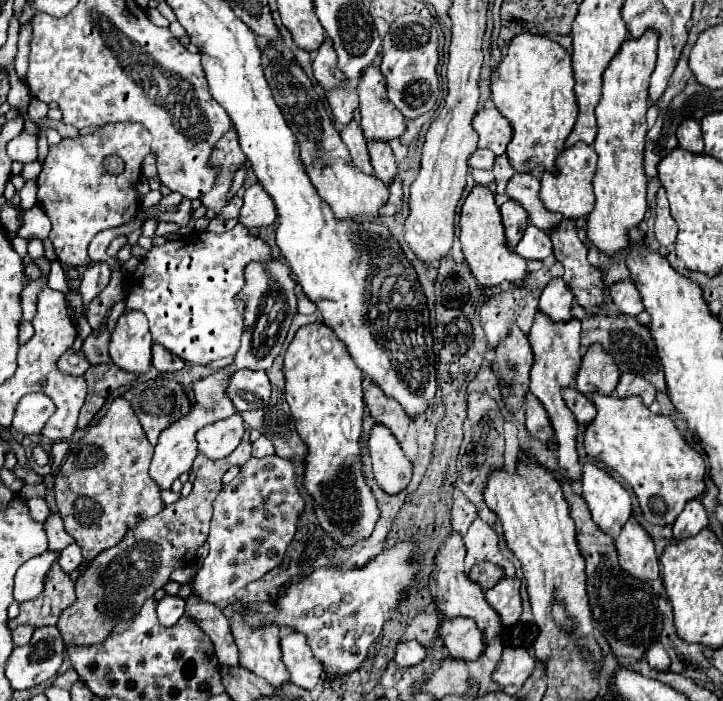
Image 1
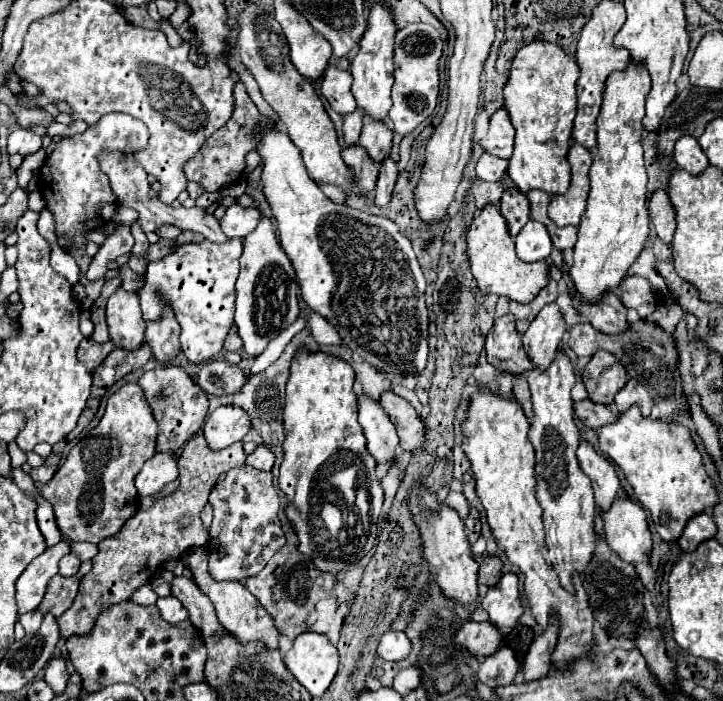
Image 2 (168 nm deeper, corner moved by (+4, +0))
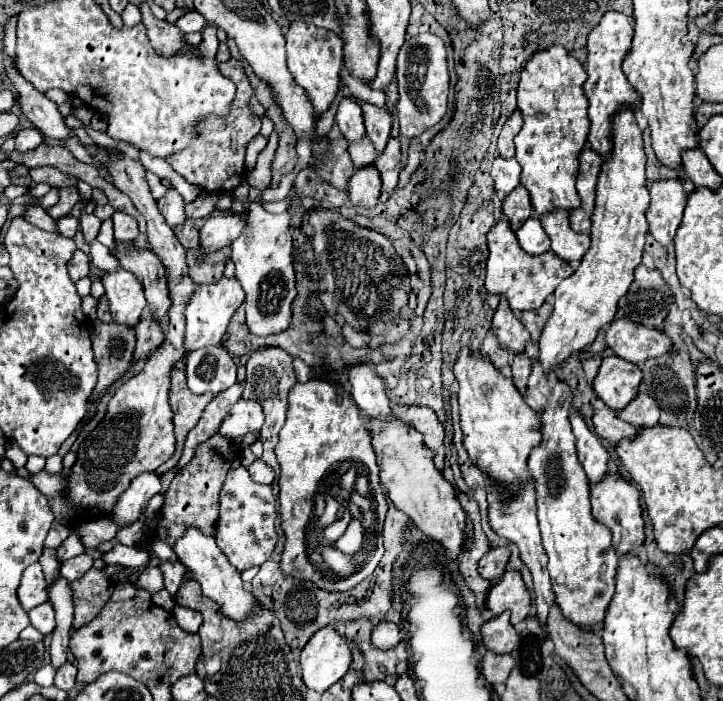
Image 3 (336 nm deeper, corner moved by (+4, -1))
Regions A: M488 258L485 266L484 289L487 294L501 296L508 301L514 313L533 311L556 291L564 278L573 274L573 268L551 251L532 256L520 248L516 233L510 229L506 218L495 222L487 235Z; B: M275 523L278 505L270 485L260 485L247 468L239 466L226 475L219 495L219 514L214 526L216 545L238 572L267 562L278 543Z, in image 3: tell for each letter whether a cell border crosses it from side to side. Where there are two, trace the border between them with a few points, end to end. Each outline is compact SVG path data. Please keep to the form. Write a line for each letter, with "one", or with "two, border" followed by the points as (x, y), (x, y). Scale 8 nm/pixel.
A: one
B: one

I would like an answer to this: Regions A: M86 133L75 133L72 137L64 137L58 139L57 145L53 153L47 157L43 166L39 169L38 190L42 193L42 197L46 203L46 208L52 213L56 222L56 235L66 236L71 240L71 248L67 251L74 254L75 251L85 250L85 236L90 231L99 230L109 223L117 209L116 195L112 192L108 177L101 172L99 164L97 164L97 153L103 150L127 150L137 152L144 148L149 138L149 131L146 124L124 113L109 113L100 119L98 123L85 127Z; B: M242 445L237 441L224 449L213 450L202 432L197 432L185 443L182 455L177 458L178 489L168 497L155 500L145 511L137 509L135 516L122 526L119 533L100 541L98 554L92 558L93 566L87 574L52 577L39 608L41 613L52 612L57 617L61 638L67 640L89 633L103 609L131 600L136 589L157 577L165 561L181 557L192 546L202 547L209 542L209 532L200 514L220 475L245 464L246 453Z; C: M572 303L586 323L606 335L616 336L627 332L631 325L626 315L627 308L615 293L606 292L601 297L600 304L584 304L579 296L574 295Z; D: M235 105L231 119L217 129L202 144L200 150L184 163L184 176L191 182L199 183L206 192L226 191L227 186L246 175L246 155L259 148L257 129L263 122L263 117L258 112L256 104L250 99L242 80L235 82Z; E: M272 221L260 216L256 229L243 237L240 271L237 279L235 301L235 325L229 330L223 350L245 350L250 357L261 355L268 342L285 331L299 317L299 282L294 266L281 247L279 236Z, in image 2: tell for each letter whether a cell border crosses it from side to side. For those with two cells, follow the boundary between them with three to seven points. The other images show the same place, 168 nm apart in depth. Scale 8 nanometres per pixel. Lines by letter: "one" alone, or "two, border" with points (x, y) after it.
A: one
B: two, border (82, 574), (73, 602), (57, 618)
C: one
D: one
E: two, border (235, 323), (237, 330), (241, 334), (243, 348)

